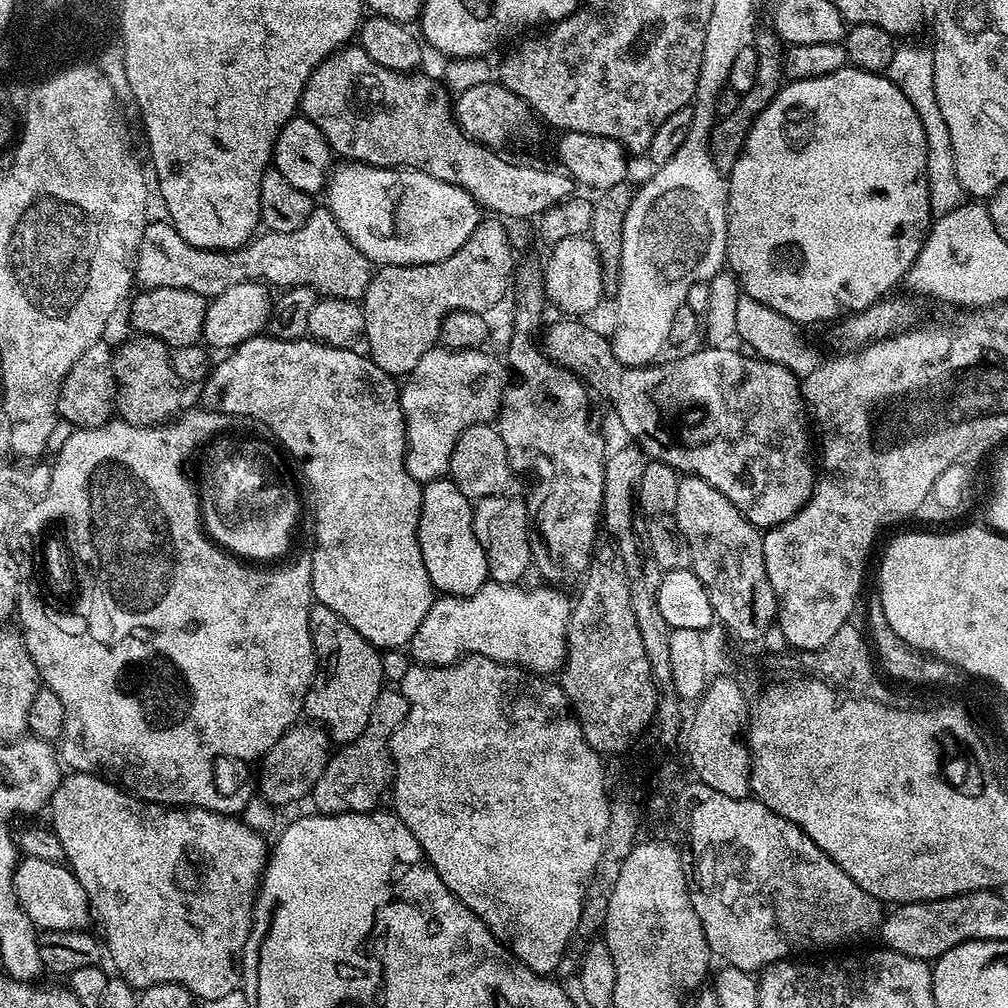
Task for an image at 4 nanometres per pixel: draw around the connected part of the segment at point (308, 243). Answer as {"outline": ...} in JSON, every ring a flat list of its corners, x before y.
{"outline":[[315,207,305,225,297,230,287,234,269,231,262,234,248,245,224,252,224,268,232,274,233,284,265,280,269,285,278,285,278,288,310,288,324,298,359,301,372,281,372,261,365,258,350,238,346,238,327,207]]}

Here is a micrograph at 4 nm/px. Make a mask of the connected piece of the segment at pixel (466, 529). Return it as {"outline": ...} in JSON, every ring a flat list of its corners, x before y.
{"outline":[[451,478,431,480,423,485,420,493,420,521,418,522,418,542,422,550,422,562,426,566,426,574,430,574,430,582,437,593,445,596,469,596,474,594,483,584,489,583,486,554,482,546,478,546,478,538,472,525,473,505,458,490]]}

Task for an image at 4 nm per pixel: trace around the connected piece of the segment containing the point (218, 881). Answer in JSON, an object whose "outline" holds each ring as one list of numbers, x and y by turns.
{"outline":[[72,772,60,781,58,790,50,801,52,821,50,827,55,832,58,842,62,842,64,860,67,867,82,882,82,890,86,890,88,900,92,903,95,919,100,919,104,927,103,943,106,952,112,955,112,964,117,968,119,979,125,980,132,987,143,990,156,984,180,984,196,997,197,1001,222,998,225,994,237,991,240,984,240,955,248,944,248,935,252,932,252,907,256,904,256,891,262,888,262,877,268,867,270,844,263,835,246,826,243,819,236,816,223,816,205,808,189,808,187,806,165,806,154,804,140,797,125,792,118,784,105,780,102,776,91,776,85,772]]}

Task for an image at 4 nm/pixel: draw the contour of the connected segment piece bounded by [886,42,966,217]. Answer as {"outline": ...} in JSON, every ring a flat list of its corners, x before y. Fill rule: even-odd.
{"outline":[[904,42,897,47,894,58,890,58,887,77,893,80,910,98,910,106,918,114,922,122,922,130,926,134,926,178,928,179,928,197,933,217,950,214,950,210,958,210,966,202,966,193,962,182,958,182,958,174,954,170,954,150,950,146,950,130,946,130,946,118,942,118,942,110,938,110,938,94,934,90,934,62,929,49,915,48,912,42]]}

